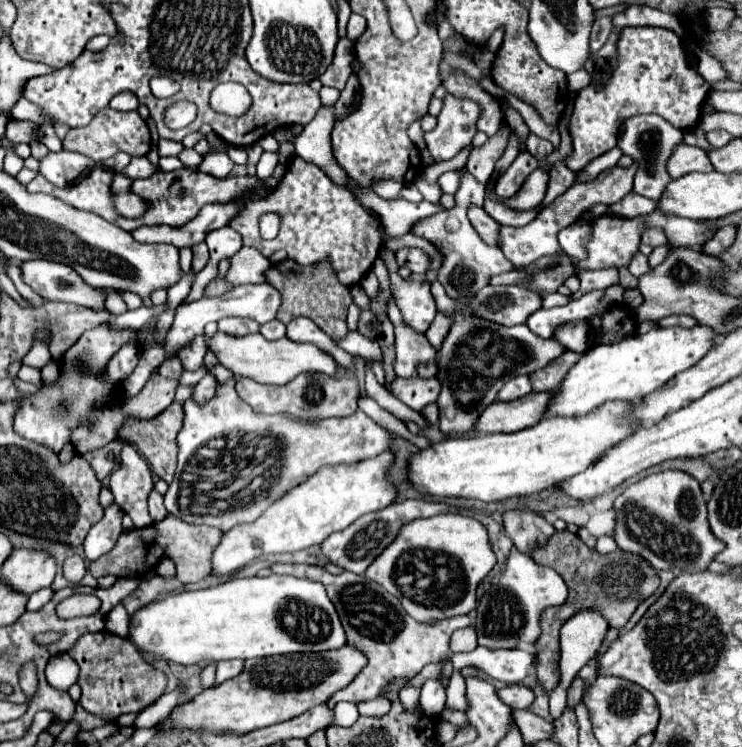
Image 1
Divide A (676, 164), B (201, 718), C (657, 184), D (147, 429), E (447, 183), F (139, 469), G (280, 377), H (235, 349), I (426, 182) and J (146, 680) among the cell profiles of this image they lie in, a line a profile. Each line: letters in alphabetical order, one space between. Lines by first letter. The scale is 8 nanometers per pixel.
A
B
C
D
E
F
G H
I
J

